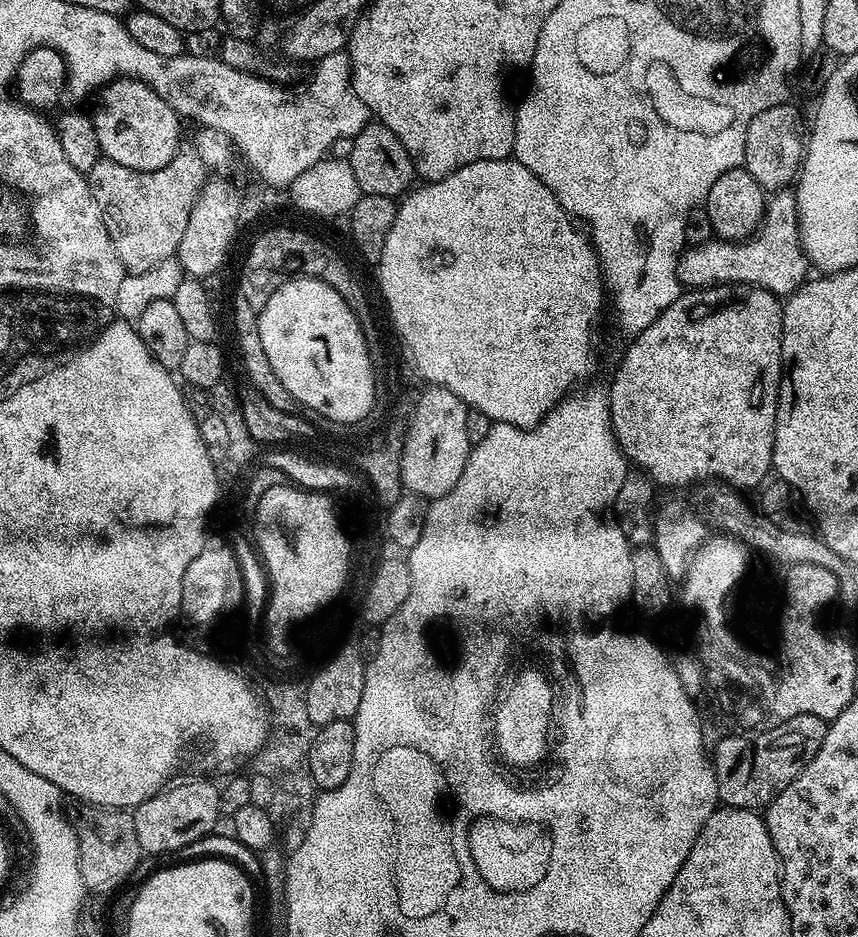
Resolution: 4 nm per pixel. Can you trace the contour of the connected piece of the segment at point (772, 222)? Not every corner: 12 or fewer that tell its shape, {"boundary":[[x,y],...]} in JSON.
{"boundary":[[773,192],[743,240],[685,247],[685,289],[752,284],[787,298],[810,265],[796,193]]}

